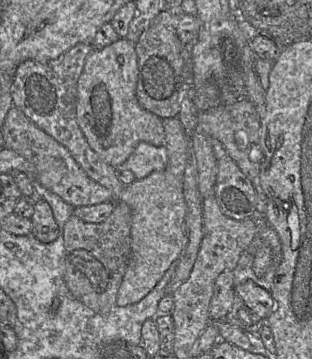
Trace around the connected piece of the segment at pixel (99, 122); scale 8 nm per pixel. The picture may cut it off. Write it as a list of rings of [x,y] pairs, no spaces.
[[[120,38],[101,50],[92,50],[78,79],[77,122],[90,147],[112,167],[124,163],[140,142],[164,145],[163,120],[145,110],[137,100],[138,74],[135,44]]]

